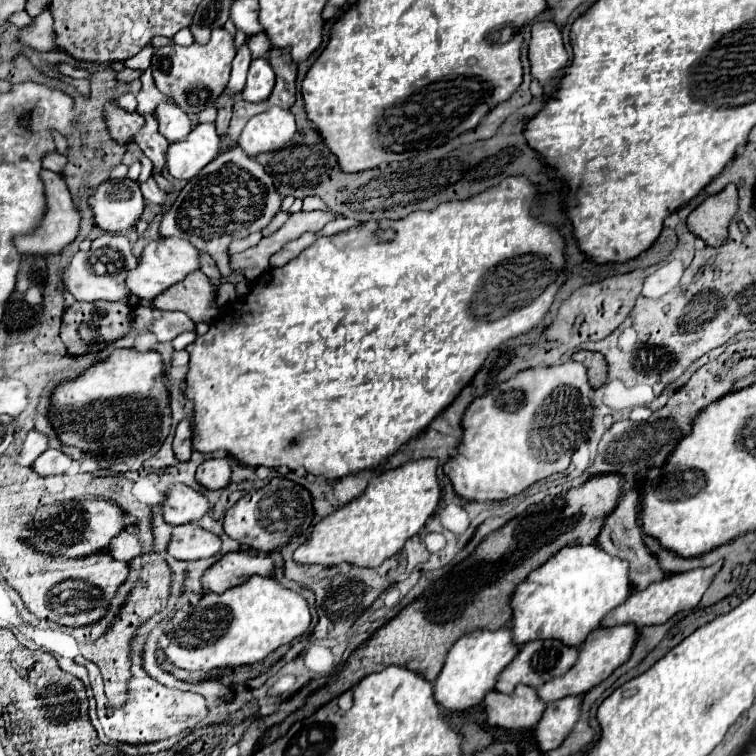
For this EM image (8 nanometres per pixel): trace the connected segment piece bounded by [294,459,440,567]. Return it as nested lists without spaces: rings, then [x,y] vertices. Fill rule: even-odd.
[[[418,459],[418,461],[408,461],[396,469],[390,469],[382,475],[374,475],[368,481],[368,487],[364,489],[362,495],[354,497],[346,505],[338,507],[332,515],[324,517],[318,521],[306,539],[296,551],[294,551],[294,561],[300,565],[322,565],[322,567],[332,567],[340,563],[350,563],[358,567],[380,567],[384,559],[396,555],[406,539],[418,535],[418,531],[424,527],[424,523],[430,519],[434,513],[438,501],[440,501],[440,487],[436,479],[436,467],[438,459]]]

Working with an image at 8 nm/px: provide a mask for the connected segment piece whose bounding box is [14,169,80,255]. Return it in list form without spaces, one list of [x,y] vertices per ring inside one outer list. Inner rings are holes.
[[[48,169],[40,171],[40,179],[44,183],[44,197],[46,197],[46,211],[44,217],[40,221],[40,225],[36,227],[34,233],[30,235],[16,235],[14,243],[16,249],[20,253],[30,253],[30,255],[44,255],[44,253],[58,253],[62,251],[68,243],[72,243],[76,239],[78,233],[78,225],[80,225],[80,215],[76,213],[74,205],[72,205],[72,197],[70,191],[64,183],[64,179],[58,173],[52,173]]]

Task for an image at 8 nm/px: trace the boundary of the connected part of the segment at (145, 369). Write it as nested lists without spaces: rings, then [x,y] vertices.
[[[114,349],[106,359],[96,361],[74,379],[62,381],[52,391],[48,407],[48,421],[54,427],[58,441],[68,447],[78,447],[94,459],[98,457],[100,469],[108,469],[110,473],[140,469],[146,459],[158,453],[170,433],[170,395],[162,381],[162,375],[164,363],[156,351],[140,353],[134,349]]]

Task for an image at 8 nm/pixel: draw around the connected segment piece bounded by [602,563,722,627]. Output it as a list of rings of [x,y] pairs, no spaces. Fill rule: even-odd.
[[[716,563],[710,567],[696,567],[684,573],[676,573],[676,575],[666,575],[666,579],[652,583],[644,591],[632,591],[630,599],[626,599],[622,607],[616,607],[614,611],[610,611],[610,615],[606,615],[606,619],[602,619],[602,627],[614,627],[614,625],[626,625],[626,623],[632,623],[636,627],[660,625],[660,623],[666,623],[678,611],[694,609],[700,603],[700,597],[704,595],[704,591],[708,589],[712,577],[718,573],[720,565],[722,563]]]

